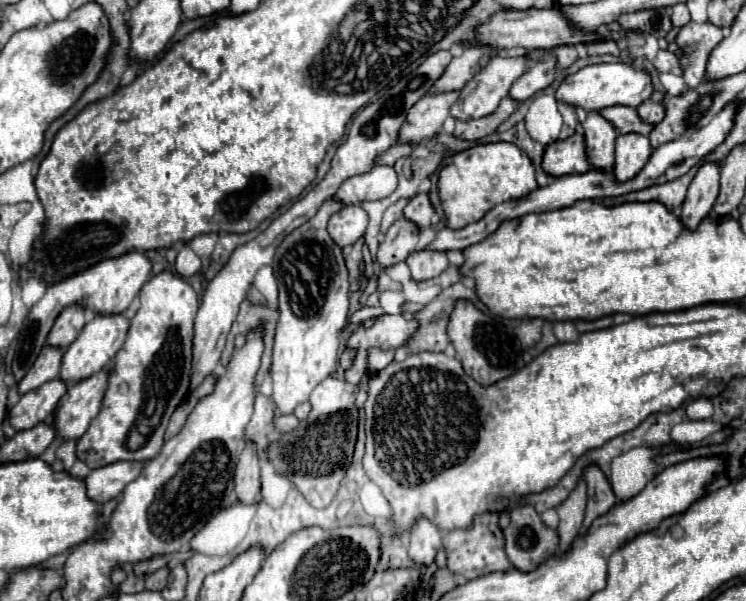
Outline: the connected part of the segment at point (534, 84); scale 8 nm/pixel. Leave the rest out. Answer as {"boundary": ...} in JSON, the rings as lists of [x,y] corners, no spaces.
{"boundary":[[[554,49],[548,51],[536,65],[532,65],[522,77],[518,77],[510,89],[510,97],[518,101],[526,101],[534,97],[538,91],[552,85],[556,75],[556,55]]]}

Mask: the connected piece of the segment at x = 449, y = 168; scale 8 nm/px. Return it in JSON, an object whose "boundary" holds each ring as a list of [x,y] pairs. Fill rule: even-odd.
{"boundary":[[[484,143],[456,155],[450,155],[442,161],[438,171],[438,197],[444,211],[444,223],[452,229],[466,227],[476,219],[482,219],[496,203],[510,199],[520,199],[538,187],[534,179],[534,167],[514,143]]]}

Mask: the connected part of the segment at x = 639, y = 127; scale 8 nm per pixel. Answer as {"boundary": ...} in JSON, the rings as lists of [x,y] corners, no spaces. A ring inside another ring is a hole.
{"boundary":[[[614,105],[614,107],[600,109],[598,113],[606,121],[610,121],[620,135],[626,135],[626,133],[642,133],[642,135],[648,135],[648,131],[652,131],[652,127],[648,127],[646,123],[640,123],[640,117],[636,115],[636,111],[632,107]]]}

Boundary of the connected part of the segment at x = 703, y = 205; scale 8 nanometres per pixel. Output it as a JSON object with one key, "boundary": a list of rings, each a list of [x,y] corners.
{"boundary":[[[704,163],[688,187],[682,211],[678,219],[686,229],[694,231],[712,211],[716,195],[720,191],[720,167],[716,163]]]}

